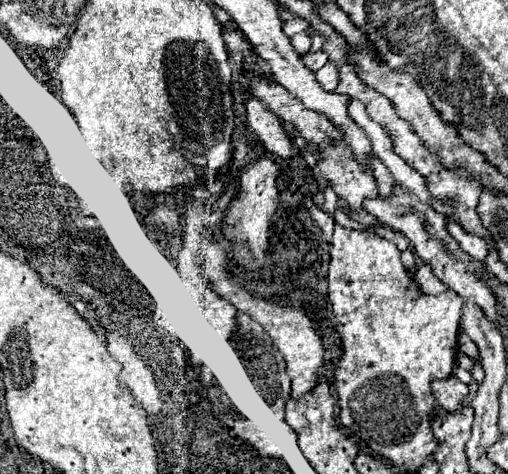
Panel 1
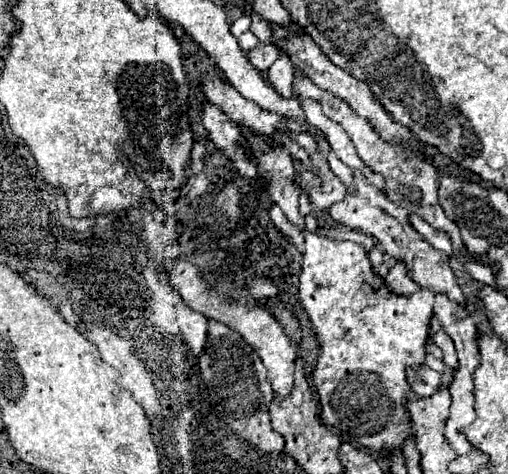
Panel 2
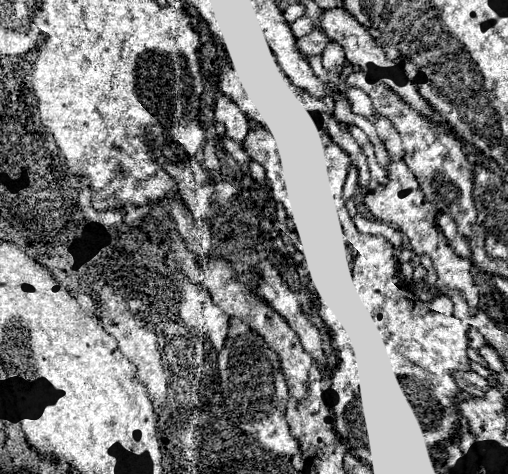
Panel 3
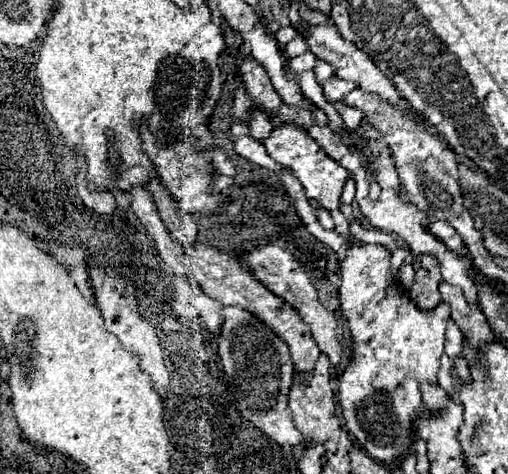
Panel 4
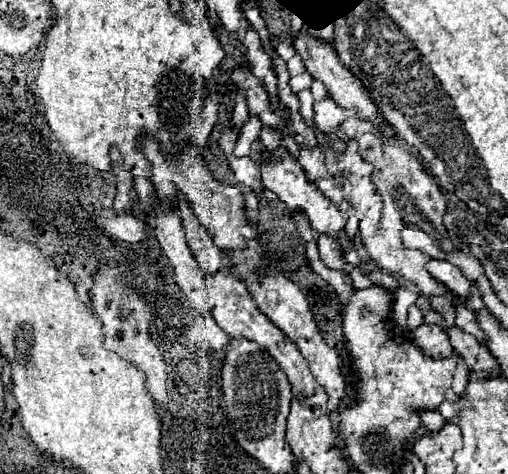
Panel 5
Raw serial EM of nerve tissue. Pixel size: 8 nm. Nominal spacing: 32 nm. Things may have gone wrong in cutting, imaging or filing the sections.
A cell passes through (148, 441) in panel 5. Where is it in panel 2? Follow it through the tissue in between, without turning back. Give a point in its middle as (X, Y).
(63, 410)

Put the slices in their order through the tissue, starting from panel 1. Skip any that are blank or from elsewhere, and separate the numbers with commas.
1, 2, 3, 4, 5

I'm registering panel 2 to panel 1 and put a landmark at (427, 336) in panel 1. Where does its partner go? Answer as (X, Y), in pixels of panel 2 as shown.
(400, 332)

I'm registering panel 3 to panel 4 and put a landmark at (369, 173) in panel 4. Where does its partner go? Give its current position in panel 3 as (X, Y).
(373, 160)

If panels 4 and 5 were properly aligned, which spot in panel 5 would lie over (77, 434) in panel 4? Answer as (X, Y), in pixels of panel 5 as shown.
(83, 451)

